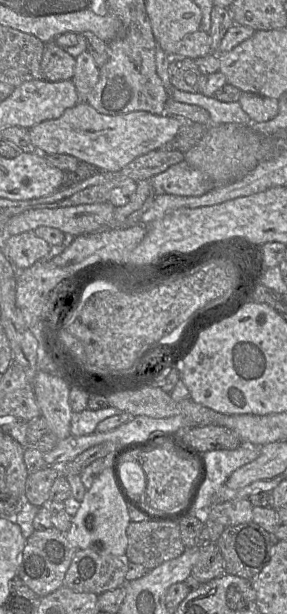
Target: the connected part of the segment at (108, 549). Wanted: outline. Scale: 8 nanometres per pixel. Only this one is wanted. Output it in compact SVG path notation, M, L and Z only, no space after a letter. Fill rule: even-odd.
M107 466L95 480L92 487L86 491L77 513L71 519L66 537L76 549L87 549L95 542L100 542L106 553L125 557L127 549L126 530L130 522L128 505L116 488L112 471Z

